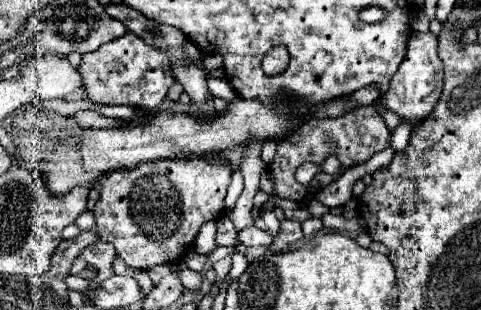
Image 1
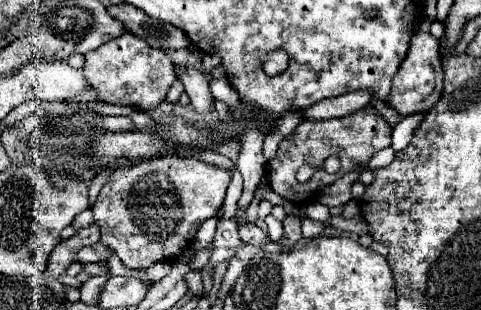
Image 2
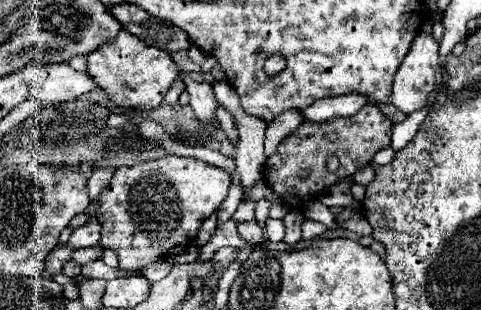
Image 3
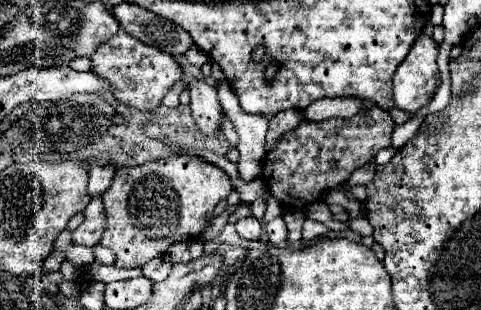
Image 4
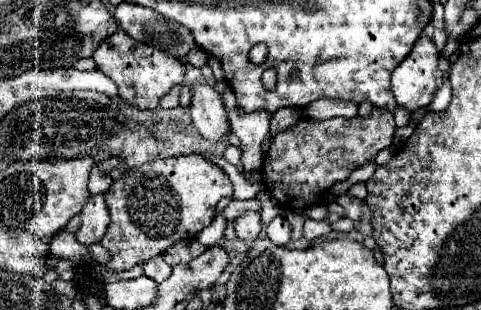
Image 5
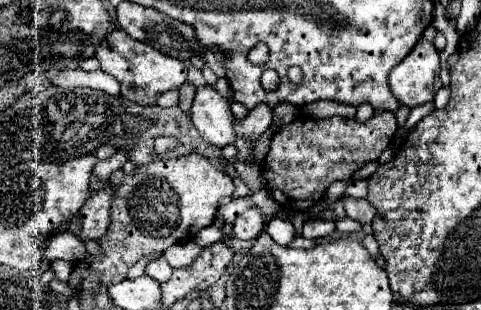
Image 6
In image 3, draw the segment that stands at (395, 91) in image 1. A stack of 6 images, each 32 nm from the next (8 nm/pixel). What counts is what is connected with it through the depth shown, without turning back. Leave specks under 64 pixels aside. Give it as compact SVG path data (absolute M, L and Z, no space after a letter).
M420 32L414 38L410 52L406 54L404 62L400 64L400 68L394 76L392 104L404 114L412 114L412 112L428 106L428 100L432 98L432 94L436 90L436 74L438 74L438 42L430 34Z

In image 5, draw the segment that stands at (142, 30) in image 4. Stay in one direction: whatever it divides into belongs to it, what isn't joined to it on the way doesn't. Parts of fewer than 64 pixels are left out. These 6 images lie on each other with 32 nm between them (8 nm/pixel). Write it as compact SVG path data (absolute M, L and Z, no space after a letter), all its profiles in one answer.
M122 2L114 10L114 18L118 26L134 40L160 48L178 60L186 58L194 48L202 50L192 40L192 32L188 32L188 28L152 12L152 8L140 8L138 4Z

